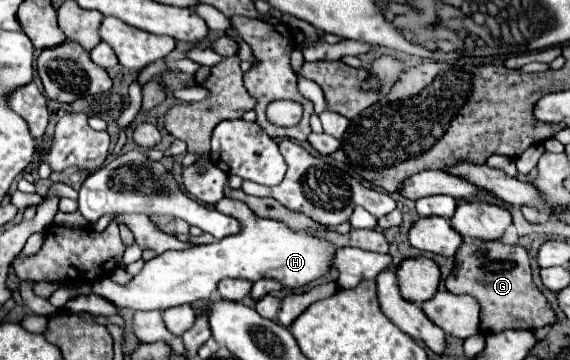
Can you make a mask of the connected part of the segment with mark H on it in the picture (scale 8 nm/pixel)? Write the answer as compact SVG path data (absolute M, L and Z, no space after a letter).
M224 197L216 203L215 208L223 214L238 218L240 224L244 224L244 228L238 234L226 236L226 238L222 238L214 244L194 246L194 248L188 248L188 250L164 252L164 254L148 260L144 264L142 272L136 274L132 278L132 282L128 282L124 286L112 282L110 278L98 278L98 280L92 282L92 294L108 300L116 308L166 310L170 306L182 306L182 304L192 304L196 300L208 300L216 292L216 284L224 278L244 278L244 280L250 280L250 282L256 282L256 280L262 280L262 278L272 278L272 280L278 280L284 288L296 290L296 288L302 288L302 286L326 276L332 270L332 260L334 260L334 254L336 254L336 246L332 242L318 238L318 236L310 234L308 230L292 230L282 222L276 222L276 220L270 220L270 218L260 218L240 200Z

